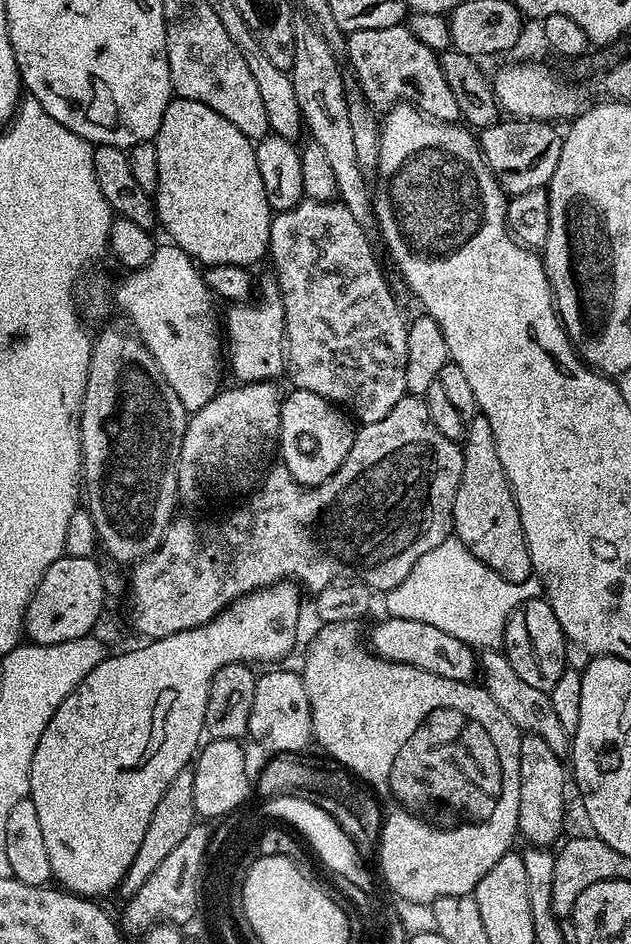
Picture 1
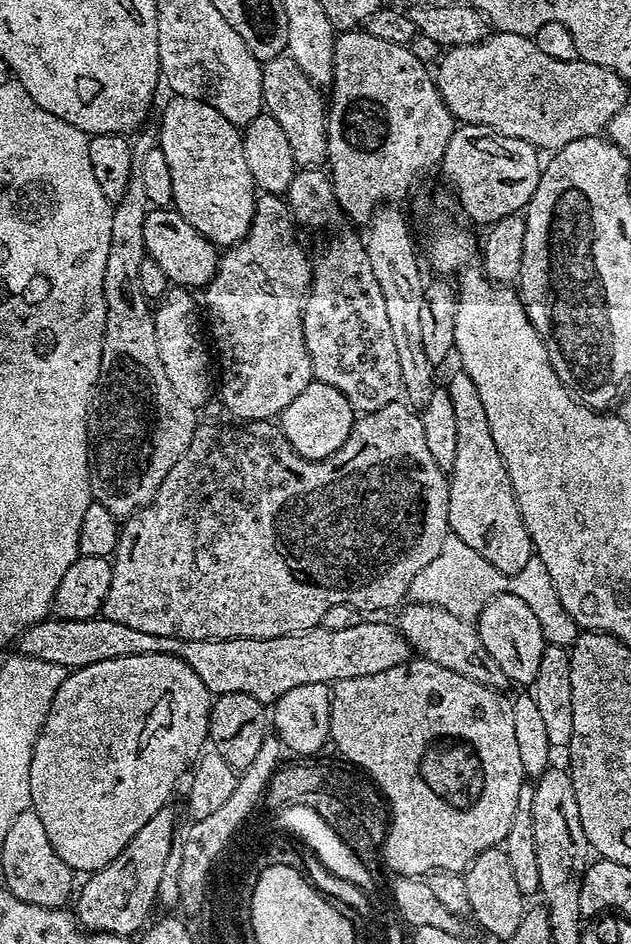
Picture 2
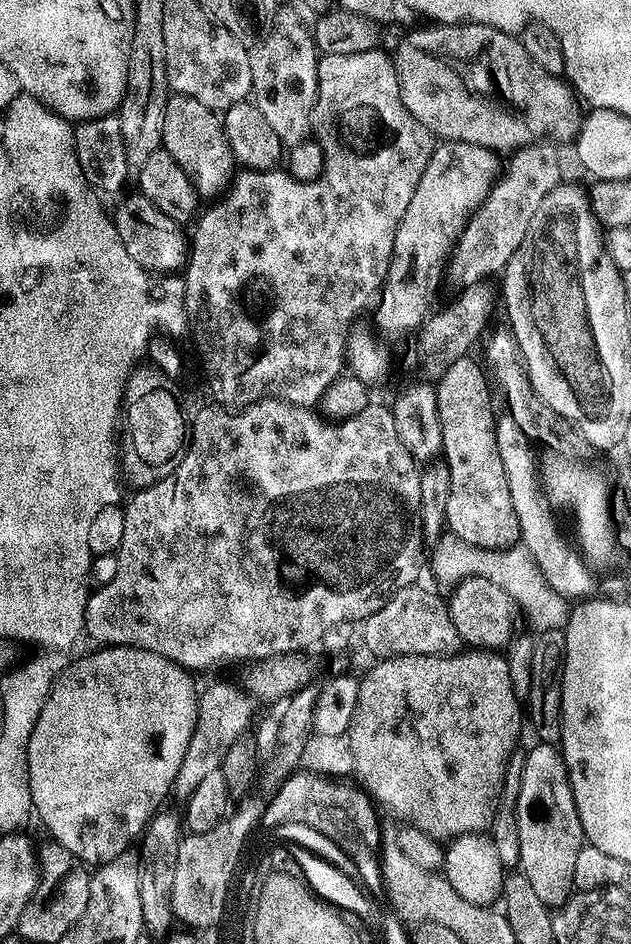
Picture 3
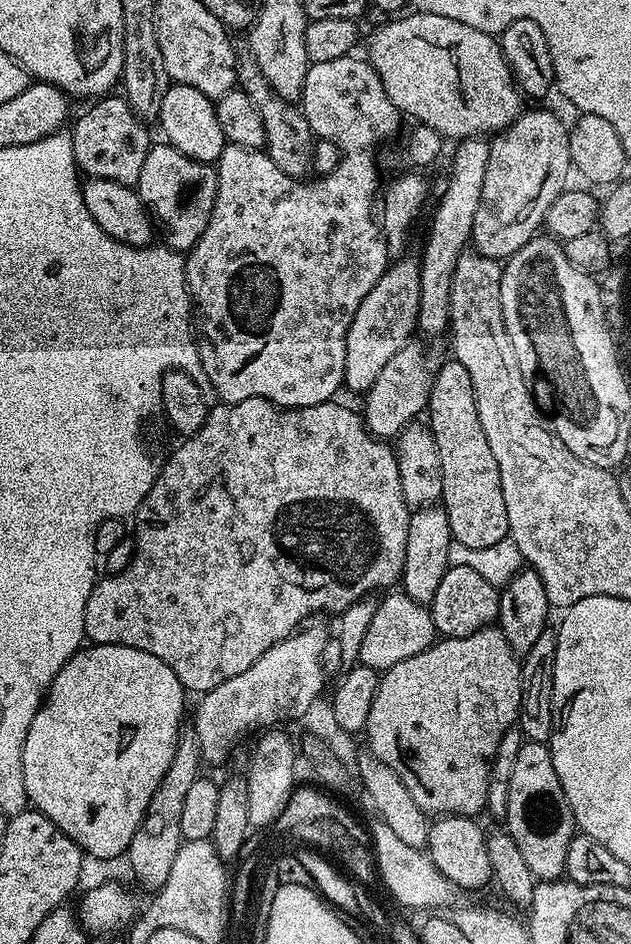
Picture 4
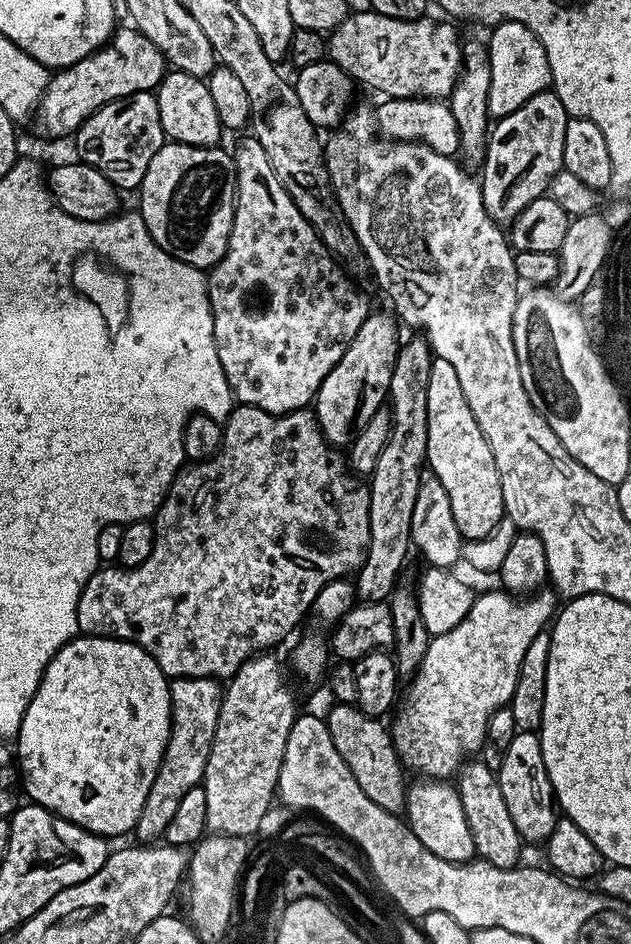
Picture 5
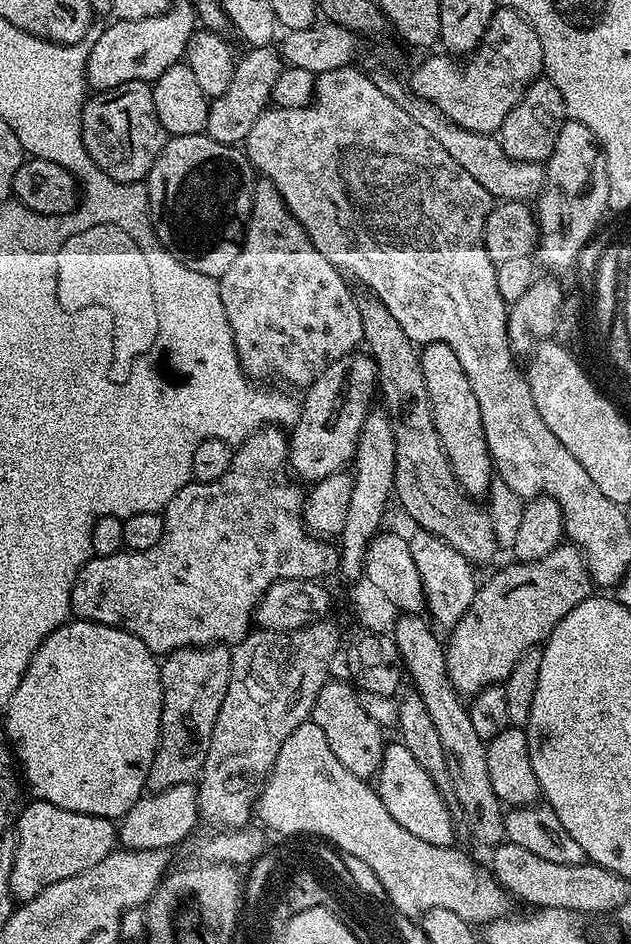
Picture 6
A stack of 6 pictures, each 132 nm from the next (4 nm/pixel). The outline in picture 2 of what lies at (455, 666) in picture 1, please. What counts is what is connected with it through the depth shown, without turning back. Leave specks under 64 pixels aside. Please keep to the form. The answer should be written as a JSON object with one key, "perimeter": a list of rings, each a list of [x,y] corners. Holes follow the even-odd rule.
{"perimeter":[[[49,618],[39,620],[37,624],[31,624],[24,633],[18,638],[19,655],[29,656],[30,658],[42,658],[44,662],[58,662],[63,668],[69,670],[81,668],[82,666],[90,666],[94,662],[106,662],[110,658],[130,658],[138,654],[170,654],[174,658],[178,658],[182,662],[186,662],[186,666],[190,666],[190,670],[194,670],[194,674],[198,674],[198,678],[202,678],[204,685],[208,687],[209,693],[212,694],[234,694],[241,692],[242,694],[250,694],[250,698],[258,698],[260,703],[268,706],[277,700],[282,694],[286,694],[286,690],[294,690],[294,686],[306,686],[307,684],[327,684],[331,685],[337,680],[345,680],[346,678],[358,678],[359,676],[369,676],[370,674],[378,674],[382,670],[390,670],[394,666],[402,666],[413,659],[414,653],[408,644],[408,640],[400,633],[399,627],[388,624],[379,624],[379,619],[368,618],[356,626],[346,628],[346,630],[329,630],[323,626],[311,628],[308,632],[295,632],[292,636],[279,636],[278,638],[270,638],[269,640],[255,640],[254,638],[238,638],[237,640],[183,640],[182,638],[162,638],[158,634],[146,634],[143,630],[134,630],[131,626],[126,626],[122,622],[114,622],[103,618],[93,618],[90,620],[62,620],[59,618]]]}

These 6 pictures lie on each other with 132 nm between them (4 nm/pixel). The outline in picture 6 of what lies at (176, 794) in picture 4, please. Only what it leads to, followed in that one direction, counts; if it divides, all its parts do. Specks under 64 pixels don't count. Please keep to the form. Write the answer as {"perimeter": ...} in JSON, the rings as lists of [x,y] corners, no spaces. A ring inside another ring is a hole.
{"perimeter":[[[210,644],[207,648],[180,648],[163,657],[160,666],[164,695],[162,722],[154,762],[150,762],[149,793],[191,784],[199,777],[210,750],[210,738],[222,698],[226,698],[231,669],[232,648],[222,644]]]}

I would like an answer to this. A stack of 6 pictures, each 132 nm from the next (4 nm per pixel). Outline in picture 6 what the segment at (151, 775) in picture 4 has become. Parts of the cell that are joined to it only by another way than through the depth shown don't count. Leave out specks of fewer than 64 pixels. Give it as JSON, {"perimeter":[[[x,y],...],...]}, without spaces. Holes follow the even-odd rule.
{"perimeter":[[[75,618],[69,619],[60,628],[55,628],[42,642],[42,646],[38,646],[34,658],[30,658],[30,666],[26,670],[22,682],[18,682],[18,690],[14,690],[14,698],[10,698],[5,711],[8,713],[4,716],[4,728],[8,731],[6,739],[18,761],[18,768],[22,773],[22,780],[27,791],[29,788],[35,799],[45,800],[54,806],[62,806],[62,810],[74,810],[78,814],[106,818],[113,822],[123,818],[137,804],[140,797],[145,795],[150,774],[150,762],[154,762],[154,754],[160,741],[162,702],[164,701],[160,666],[161,661],[158,659],[157,653],[150,651],[146,642],[142,642],[134,634],[121,628]]]}

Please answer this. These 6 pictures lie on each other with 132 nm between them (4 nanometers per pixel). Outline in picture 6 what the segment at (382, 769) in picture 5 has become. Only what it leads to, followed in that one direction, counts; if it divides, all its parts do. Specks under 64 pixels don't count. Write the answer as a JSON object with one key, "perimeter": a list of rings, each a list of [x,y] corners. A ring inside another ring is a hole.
{"perimeter":[[[329,679],[327,684],[323,684],[318,690],[318,698],[314,698],[310,720],[320,727],[322,734],[326,734],[326,743],[330,745],[330,750],[338,754],[338,762],[342,762],[342,766],[346,766],[350,774],[367,781],[376,777],[382,766],[386,732],[362,710],[357,689],[351,683]]]}

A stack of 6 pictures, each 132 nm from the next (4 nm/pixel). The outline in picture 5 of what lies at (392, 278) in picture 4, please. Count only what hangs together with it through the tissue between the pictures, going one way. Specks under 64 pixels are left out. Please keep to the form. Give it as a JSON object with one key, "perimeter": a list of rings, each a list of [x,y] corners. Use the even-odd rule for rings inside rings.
{"perimeter":[[[369,311],[366,322],[362,322],[358,334],[354,334],[350,346],[346,346],[346,354],[338,358],[338,366],[326,374],[322,386],[316,391],[316,421],[329,444],[351,444],[358,430],[362,430],[362,426],[366,426],[366,422],[370,422],[370,418],[374,418],[374,414],[385,407],[390,374],[402,343],[402,335],[396,329],[396,324],[397,317],[391,311]]]}

